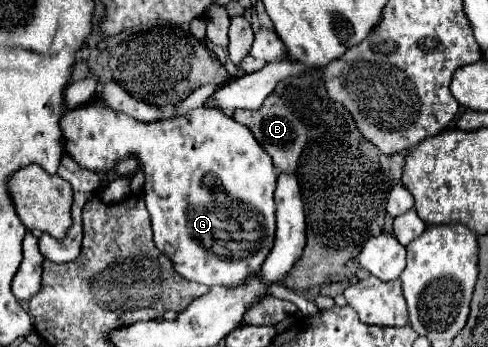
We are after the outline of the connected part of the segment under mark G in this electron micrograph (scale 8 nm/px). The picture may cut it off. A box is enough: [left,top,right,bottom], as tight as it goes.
[61,100,277,286]

